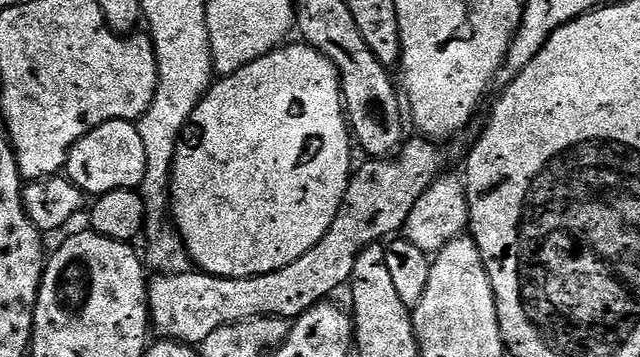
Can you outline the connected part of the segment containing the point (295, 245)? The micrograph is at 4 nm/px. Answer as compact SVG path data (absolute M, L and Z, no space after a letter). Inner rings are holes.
M303 41L295 42L277 47L275 51L258 57L258 61L250 61L250 65L238 69L238 73L217 78L188 118L188 123L182 129L179 141L176 142L172 180L168 186L170 218L186 245L188 256L205 275L241 279L286 269L286 265L291 265L294 261L298 261L298 257L310 253L310 249L314 249L314 245L318 245L318 241L326 237L330 225L340 212L340 206L344 203L348 181L354 174L354 162L352 163L354 140L350 134L348 116L344 114L340 78L334 64L321 51L314 50Z

